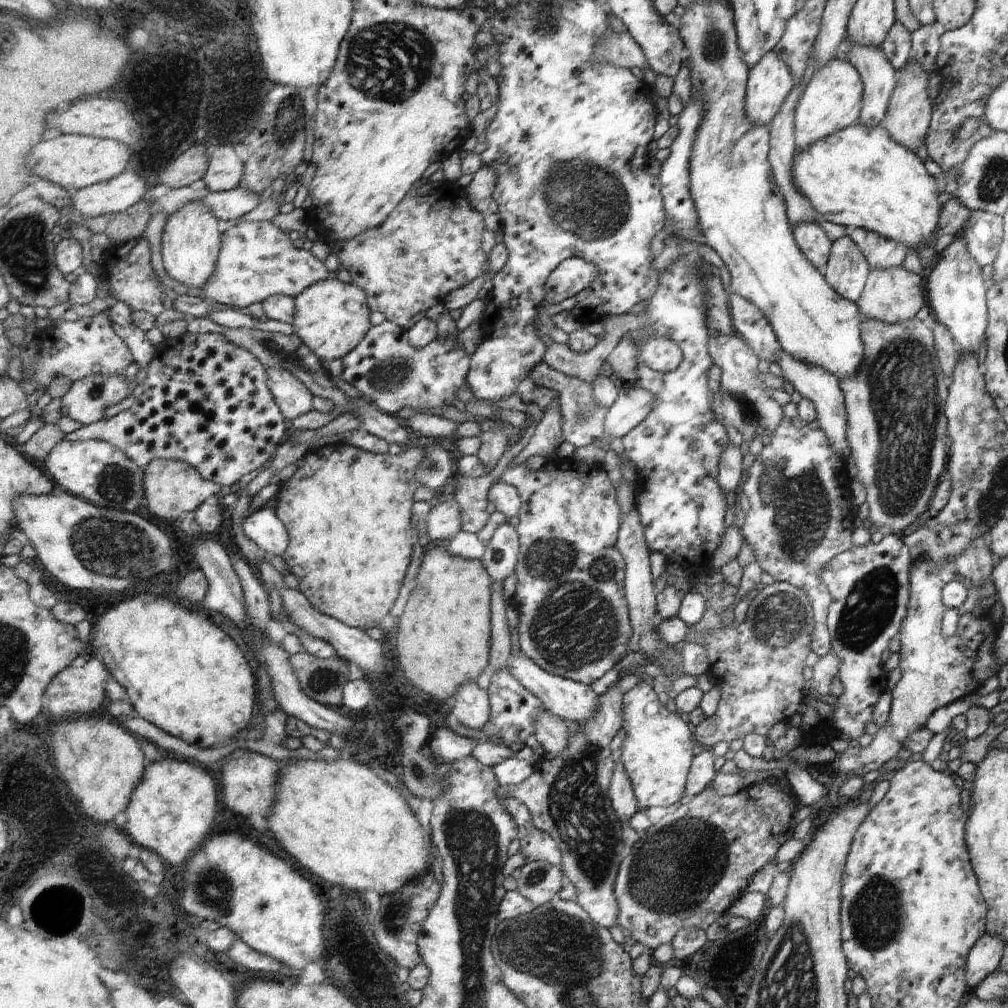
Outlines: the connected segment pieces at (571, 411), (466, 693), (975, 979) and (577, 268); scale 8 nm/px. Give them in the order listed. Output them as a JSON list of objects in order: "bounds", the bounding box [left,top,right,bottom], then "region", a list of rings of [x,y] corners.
[{"bounds":[531,362,625,455],"region":[[[542,362],[531,372],[531,380],[538,388],[550,388],[560,392],[560,412],[564,416],[562,420],[562,430],[564,438],[576,447],[590,446],[596,440],[608,442],[612,448],[620,455],[625,455],[624,440],[622,438],[610,438],[606,432],[606,417],[611,408],[600,406],[594,400],[594,386],[580,377],[573,377],[569,374],[558,372]]]},{"bounds":[450,680,492,730],"region":[[[476,680],[458,688],[456,696],[451,699],[450,711],[470,730],[483,730],[492,720],[492,702],[489,690]]]},{"bounds":[965,934,1006,989],"region":[[[984,934],[966,957],[965,980],[968,989],[974,989],[986,976],[999,970],[1002,953],[1006,944],[996,934]]]},{"bounds":[546,258,600,304],"region":[[[568,258],[564,260],[558,270],[550,276],[546,286],[546,303],[560,304],[568,298],[586,290],[600,278],[598,266],[590,264],[583,258]]]}]

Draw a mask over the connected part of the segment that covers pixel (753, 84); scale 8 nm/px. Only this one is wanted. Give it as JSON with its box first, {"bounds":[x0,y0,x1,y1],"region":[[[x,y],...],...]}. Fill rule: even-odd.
{"bounds":[746,50,794,126],"region":[[[774,50],[764,54],[749,72],[750,94],[746,94],[746,118],[754,126],[767,126],[794,86],[792,74]]]}

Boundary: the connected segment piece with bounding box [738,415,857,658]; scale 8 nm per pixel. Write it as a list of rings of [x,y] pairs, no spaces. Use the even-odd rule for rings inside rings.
[[[783,415],[770,435],[770,442],[764,444],[752,465],[743,472],[743,479],[738,487],[739,495],[746,496],[750,504],[750,509],[742,513],[740,518],[742,539],[754,550],[755,560],[763,572],[768,572],[776,581],[786,581],[802,590],[811,600],[814,630],[810,634],[810,650],[816,652],[819,658],[831,652],[827,616],[832,598],[828,587],[816,574],[824,570],[834,556],[852,548],[850,537],[854,532],[852,524],[857,512],[851,499],[851,481],[846,458],[834,452],[817,421],[799,428],[791,418]]]

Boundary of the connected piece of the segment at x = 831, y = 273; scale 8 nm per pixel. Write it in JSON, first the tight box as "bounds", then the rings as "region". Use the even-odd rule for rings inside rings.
{"bounds":[824,236,871,303],"region":[[[842,236],[832,243],[824,270],[828,286],[840,296],[856,303],[864,292],[871,266],[852,239]]]}

